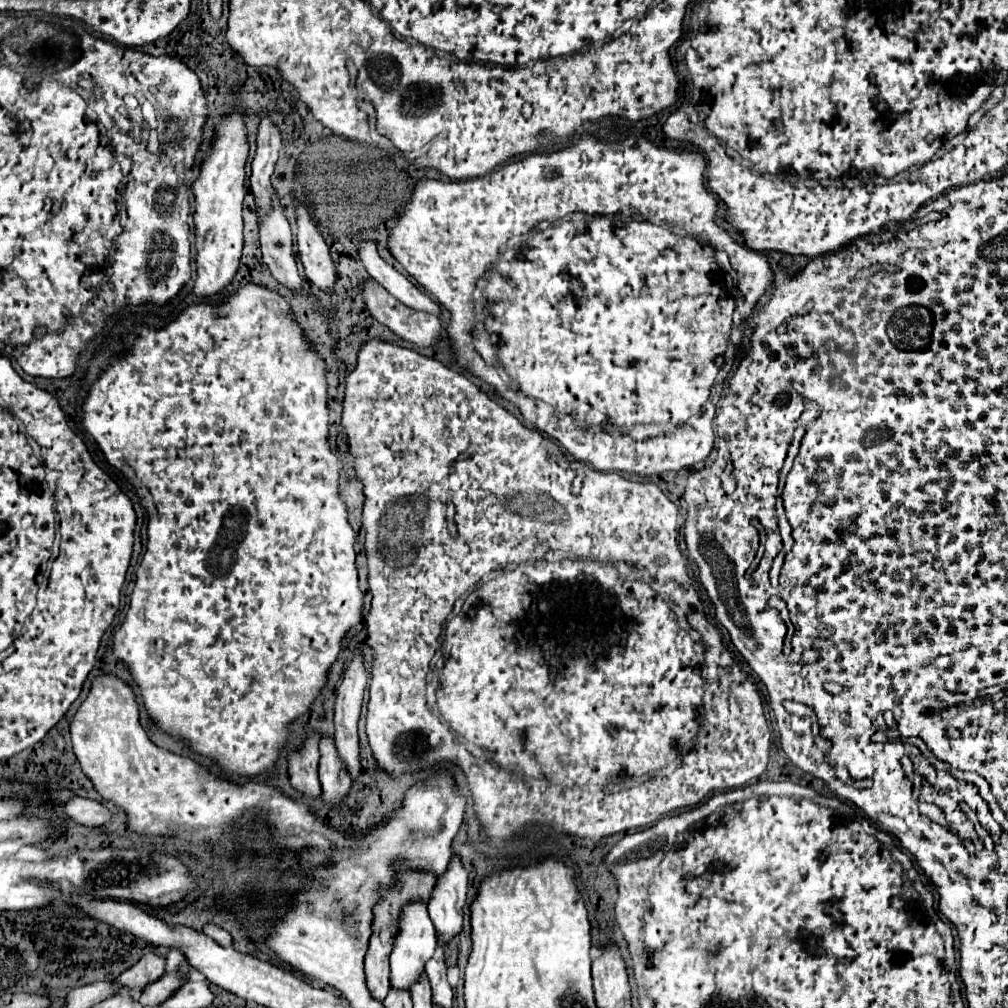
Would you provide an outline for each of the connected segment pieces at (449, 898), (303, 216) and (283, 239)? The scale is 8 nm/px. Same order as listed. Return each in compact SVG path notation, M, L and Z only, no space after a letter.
M458 854L450 856L448 868L436 878L430 894L428 912L442 942L450 942L462 930L464 910L468 906L468 872Z
M296 202L298 214L298 254L306 270L306 278L320 290L332 292L336 286L336 266L330 256L330 248L322 240L316 222L310 218L310 212L302 202Z
M276 194L274 210L270 212L270 218L266 218L266 222L260 226L260 248L262 260L270 268L272 276L292 292L300 292L304 280L296 268L290 224L282 214L282 206Z

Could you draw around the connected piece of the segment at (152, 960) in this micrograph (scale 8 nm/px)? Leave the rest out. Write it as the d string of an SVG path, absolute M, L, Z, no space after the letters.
M148 952L130 970L126 970L120 978L116 978L114 982L128 988L132 994L140 994L142 986L158 980L164 974L164 970L166 970L166 958Z

